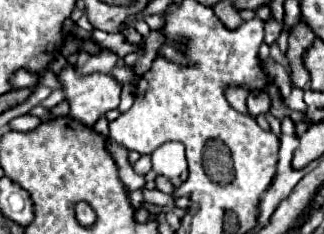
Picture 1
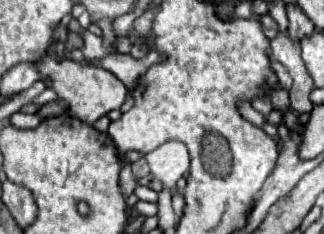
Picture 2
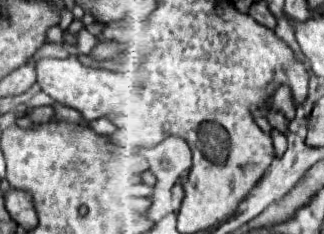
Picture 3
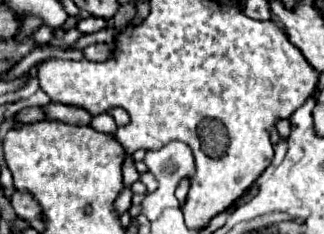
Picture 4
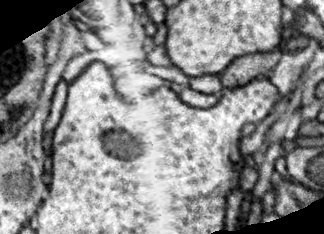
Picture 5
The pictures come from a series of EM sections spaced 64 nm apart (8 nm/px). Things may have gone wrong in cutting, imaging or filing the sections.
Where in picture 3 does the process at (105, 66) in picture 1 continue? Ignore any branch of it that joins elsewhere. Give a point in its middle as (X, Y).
(86, 43)

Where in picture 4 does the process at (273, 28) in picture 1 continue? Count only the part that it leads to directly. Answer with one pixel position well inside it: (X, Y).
(256, 7)

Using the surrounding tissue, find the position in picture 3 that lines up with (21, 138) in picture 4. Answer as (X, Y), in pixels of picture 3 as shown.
(20, 134)

